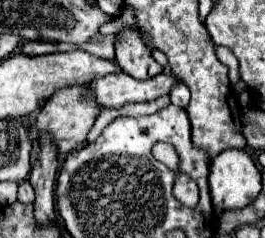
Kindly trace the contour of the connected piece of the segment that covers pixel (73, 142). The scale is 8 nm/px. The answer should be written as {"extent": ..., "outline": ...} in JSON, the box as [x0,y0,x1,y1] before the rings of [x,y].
{"extent":[35,87,99,155],"outline":[[[67,87],[67,89],[59,89],[47,103],[45,107],[41,107],[37,121],[35,121],[35,129],[37,135],[45,135],[49,133],[51,139],[57,145],[57,153],[65,155],[75,151],[77,147],[81,147],[85,143],[85,137],[89,133],[89,129],[93,127],[93,121],[99,113],[99,107],[95,105],[95,101],[91,101],[91,97],[83,91],[83,87]]]}

